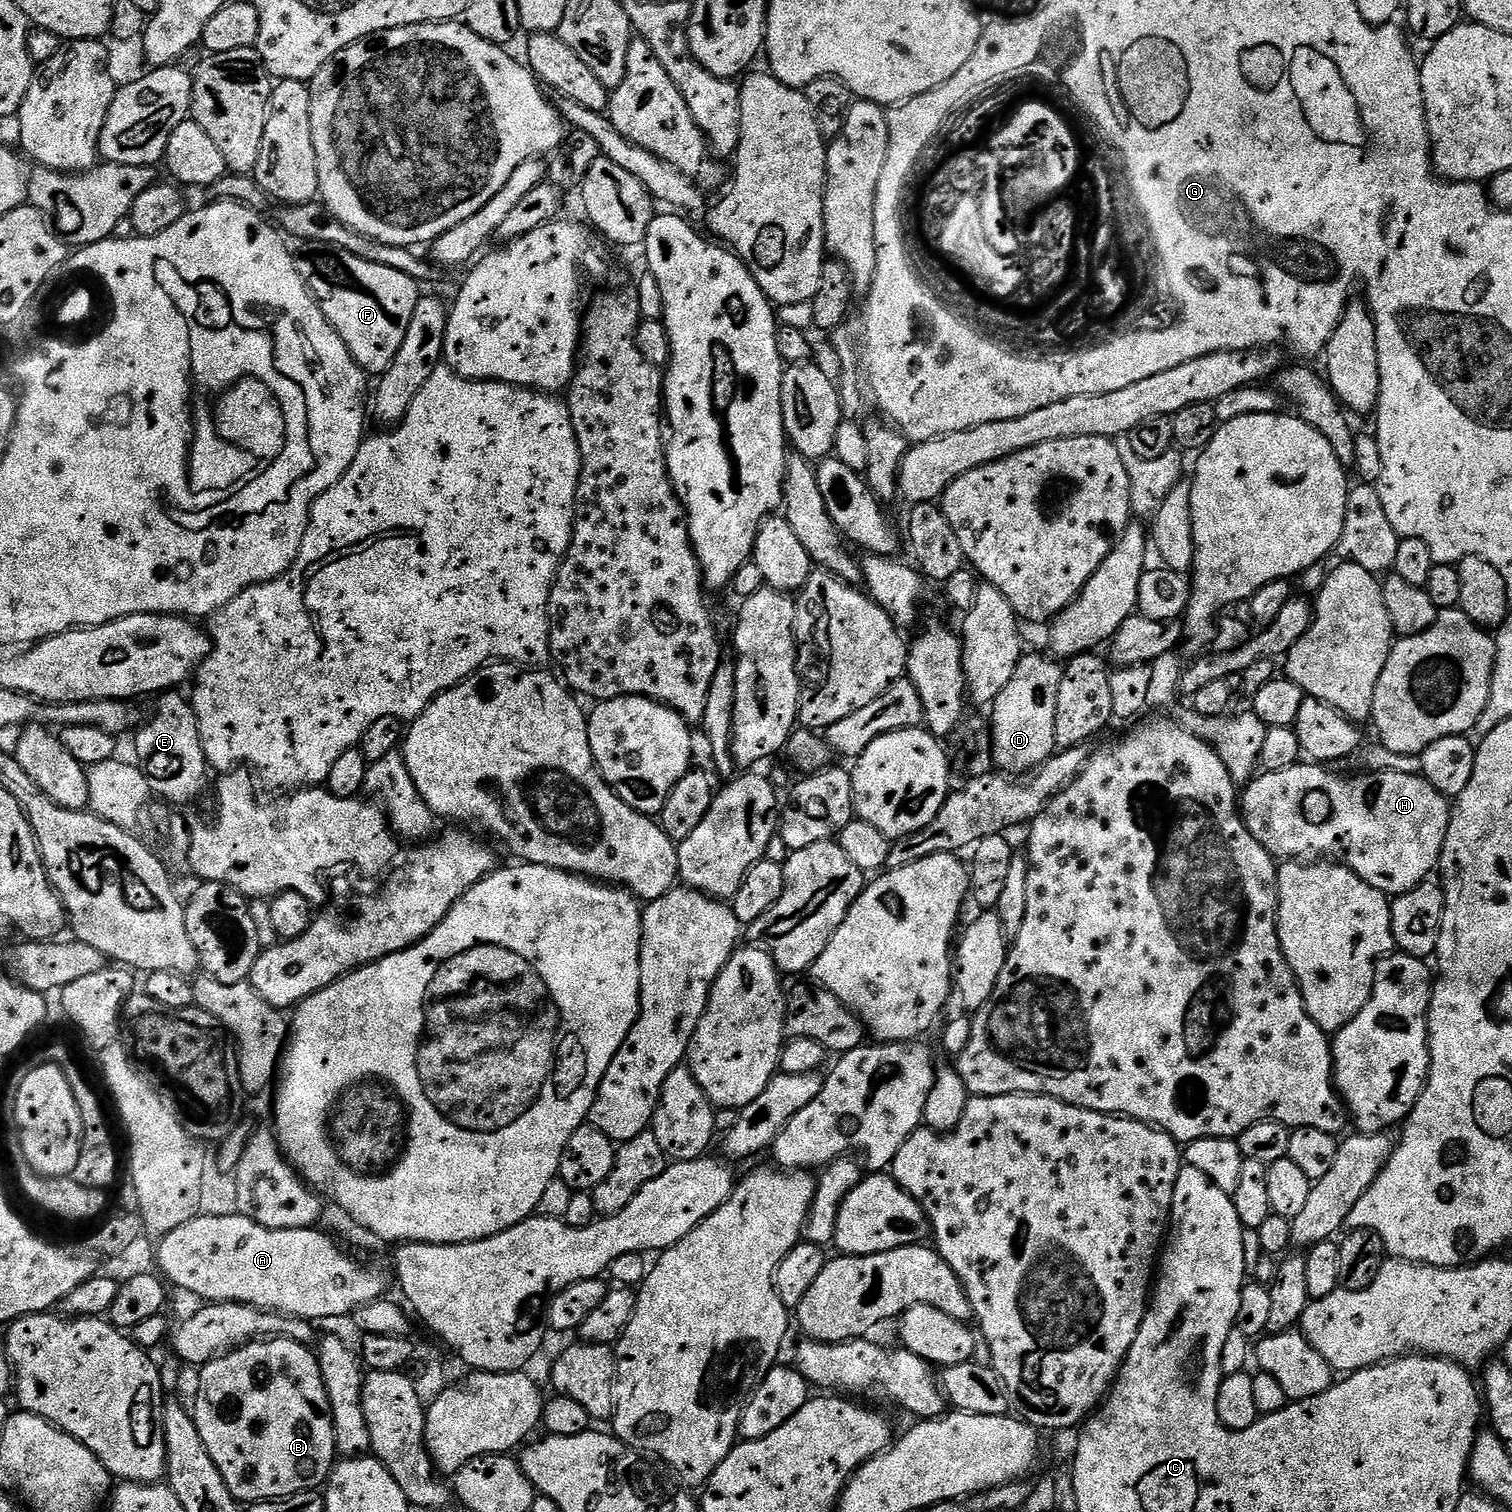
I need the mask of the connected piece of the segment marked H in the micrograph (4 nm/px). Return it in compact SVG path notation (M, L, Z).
M1301 762L1290 766L1286 770L1264 772L1249 780L1242 792L1242 815L1244 824L1250 830L1250 834L1254 834L1254 838L1258 838L1258 842L1262 842L1262 846L1271 856L1284 862L1292 862L1297 858L1323 858L1328 862L1345 864L1354 874L1358 874L1358 878L1362 878L1362 882L1374 886L1374 890L1384 893L1389 898L1406 894L1410 890L1414 890L1414 886L1425 883L1431 877L1428 875L1437 871L1440 855L1446 842L1446 830L1450 826L1450 818L1452 817L1452 804L1449 797L1443 796L1438 790L1434 790L1434 786L1430 786L1427 778L1415 771L1369 771L1367 774L1360 774L1364 776L1352 777L1339 776L1338 773L1332 771L1336 770L1329 770L1327 767L1315 762Z

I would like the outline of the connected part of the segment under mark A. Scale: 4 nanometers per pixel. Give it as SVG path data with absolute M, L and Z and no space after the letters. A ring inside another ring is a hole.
M239 1214L230 1217L210 1217L199 1215L195 1216L186 1226L178 1226L178 1230L170 1230L170 1234L159 1237L158 1244L160 1249L156 1252L156 1260L160 1263L159 1271L163 1277L171 1284L177 1284L180 1288L185 1288L188 1292L193 1292L196 1296L201 1296L204 1302L238 1302L239 1304L252 1304L256 1308L263 1308L270 1312L283 1313L285 1316L317 1322L316 1320L332 1320L335 1316L351 1317L356 1309L364 1304L369 1304L375 1300L381 1299L388 1288L384 1281L384 1276L376 1268L367 1268L364 1264L359 1264L356 1260L351 1260L338 1245L337 1241L331 1235L323 1236L315 1227L308 1229L267 1229L266 1226L258 1225L250 1218Z

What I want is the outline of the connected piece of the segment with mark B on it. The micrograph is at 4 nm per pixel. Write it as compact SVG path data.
M261 1338L244 1344L232 1352L227 1352L225 1356L209 1360L199 1369L199 1372L200 1381L196 1384L196 1408L194 1407L194 1419L198 1426L198 1434L202 1434L202 1442L206 1442L206 1450L210 1454L210 1458L214 1458L214 1466L218 1466L230 1494L237 1502L283 1500L285 1496L319 1489L327 1481L338 1460L336 1443L334 1442L334 1422L332 1421L330 1398L326 1394L326 1386L322 1382L320 1361L317 1353L309 1345L300 1344L297 1340L287 1338Z

